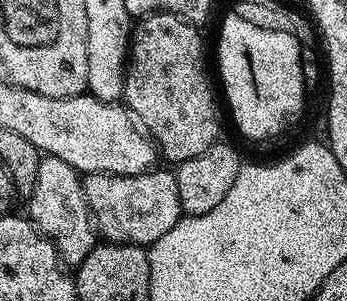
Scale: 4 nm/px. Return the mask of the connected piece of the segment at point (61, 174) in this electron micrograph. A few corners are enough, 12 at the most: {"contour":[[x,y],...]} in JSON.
{"contour":[[45,156],[29,200],[37,231],[64,263],[89,253],[73,211],[77,169]]}

